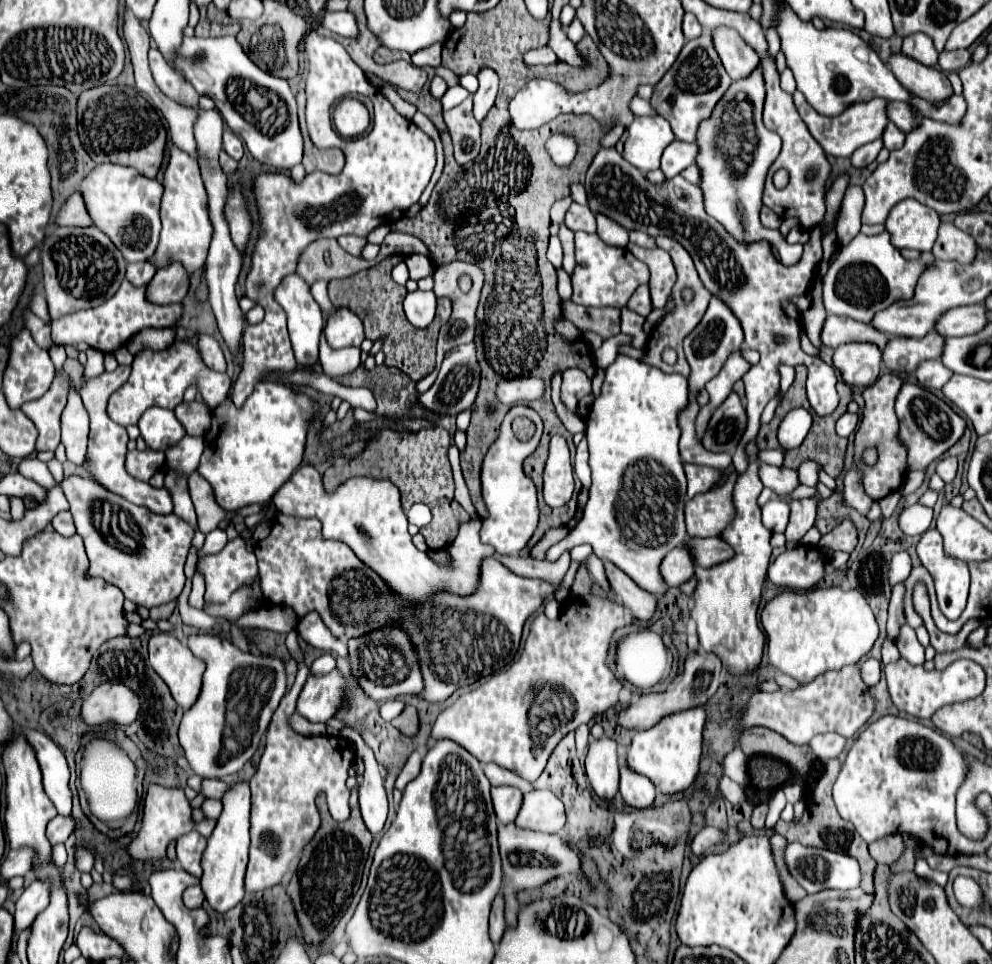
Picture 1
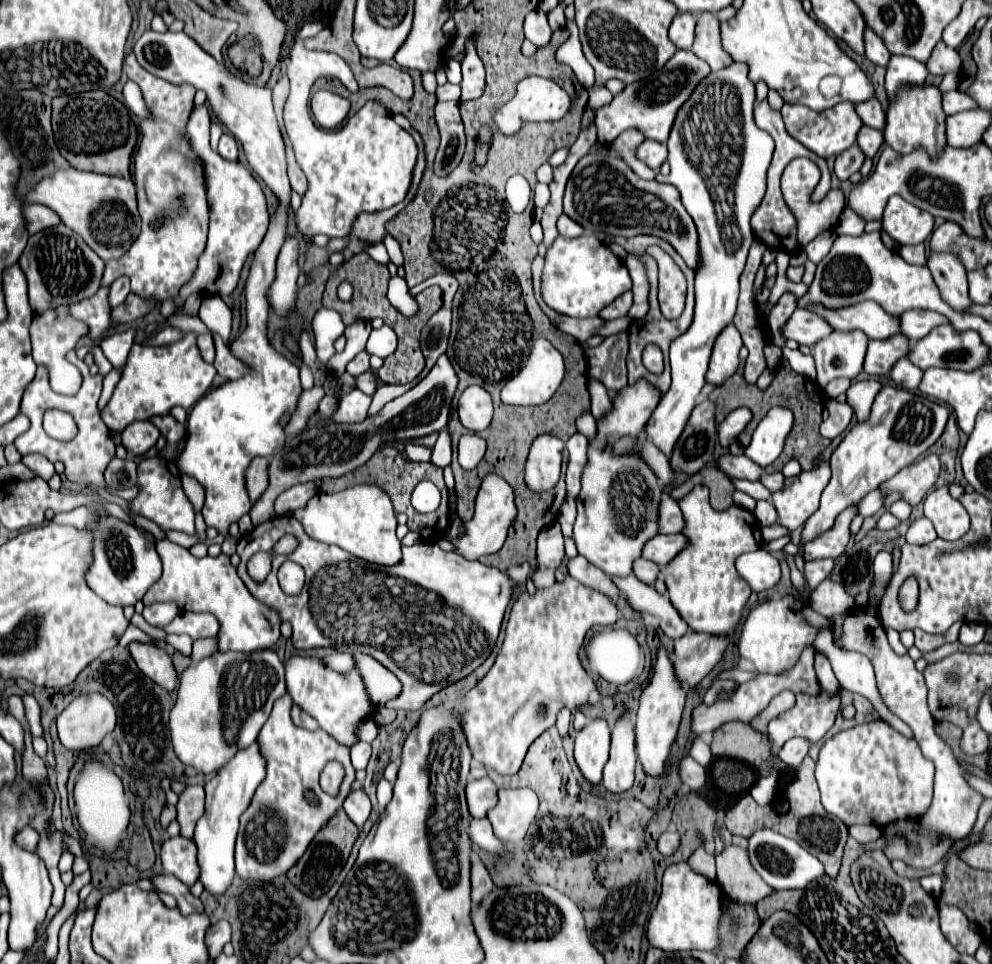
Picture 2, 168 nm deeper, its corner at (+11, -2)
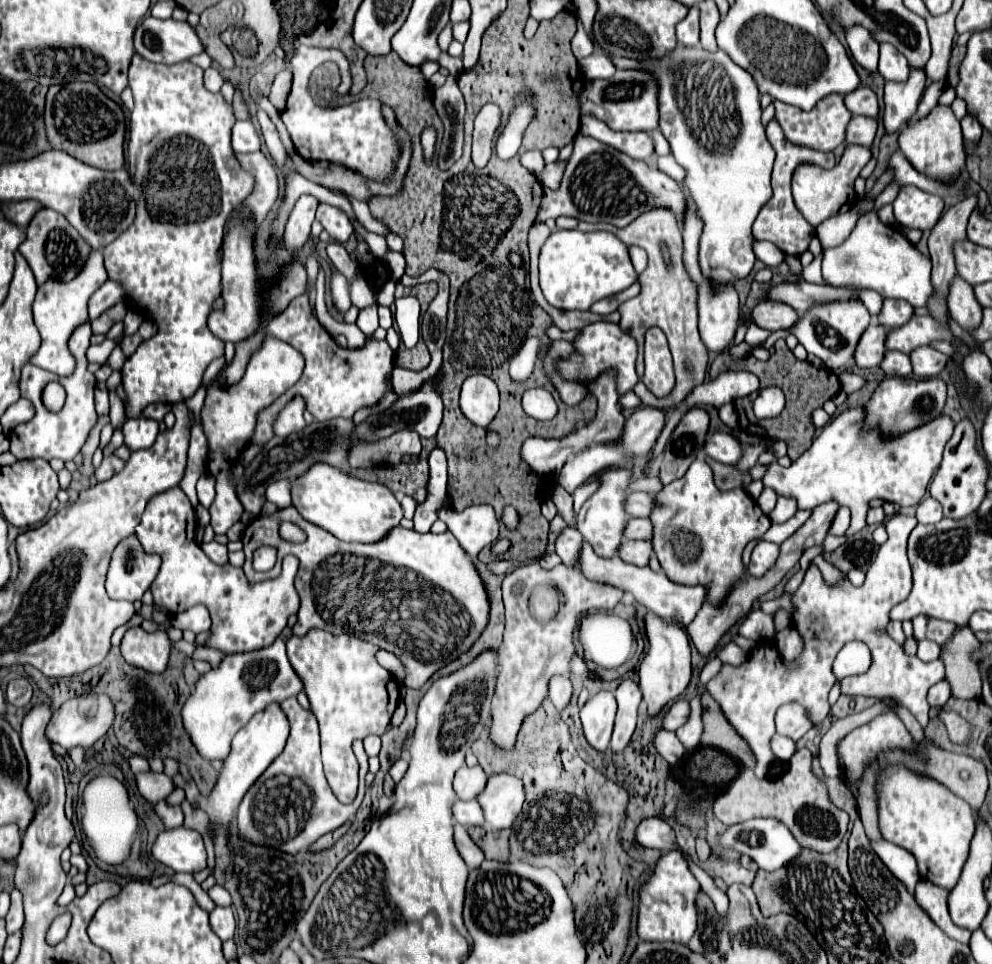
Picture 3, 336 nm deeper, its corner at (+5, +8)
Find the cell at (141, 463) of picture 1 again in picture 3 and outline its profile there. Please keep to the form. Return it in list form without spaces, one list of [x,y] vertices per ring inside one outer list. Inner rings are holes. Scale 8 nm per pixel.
[[[114,453],[112,455],[108,455],[108,457],[104,457],[104,461],[102,461],[102,465],[96,469],[96,479],[98,481],[106,481],[106,479],[110,479],[112,475],[116,475],[116,473],[120,473],[122,469],[124,469],[124,465],[126,465],[126,461],[122,461],[120,457],[116,457]]]

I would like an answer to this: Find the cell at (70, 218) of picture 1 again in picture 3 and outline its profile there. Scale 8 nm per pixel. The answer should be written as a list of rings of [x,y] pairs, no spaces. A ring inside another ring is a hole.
[[[18,201],[18,203],[2,203],[2,211],[4,215],[14,221],[18,227],[26,229],[30,225],[30,221],[34,219],[34,215],[42,209],[42,205],[38,201]]]

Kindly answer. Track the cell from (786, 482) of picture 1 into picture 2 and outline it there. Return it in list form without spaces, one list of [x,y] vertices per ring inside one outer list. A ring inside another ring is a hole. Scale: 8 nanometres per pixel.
[[[720,455],[716,459],[716,467],[720,471],[724,471],[728,477],[734,479],[750,479],[750,481],[758,481],[762,475],[762,467],[758,467],[756,463],[752,463],[746,455]]]

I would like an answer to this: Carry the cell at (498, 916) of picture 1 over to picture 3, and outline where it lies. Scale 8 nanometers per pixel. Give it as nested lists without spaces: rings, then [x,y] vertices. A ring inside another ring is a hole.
[[[456,825],[456,829],[454,829],[454,841],[456,841],[458,851],[462,853],[466,865],[470,869],[478,869],[486,857],[484,857],[482,849],[478,849],[478,845],[472,841],[472,837],[468,835],[468,831],[462,825]]]

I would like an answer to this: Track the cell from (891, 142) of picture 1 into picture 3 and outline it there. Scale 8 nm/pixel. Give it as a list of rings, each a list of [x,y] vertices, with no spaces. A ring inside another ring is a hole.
[[[856,115],[856,117],[852,117],[852,121],[848,125],[846,143],[870,147],[872,141],[874,141],[874,137],[876,137],[876,129],[878,129],[878,121],[876,119]]]

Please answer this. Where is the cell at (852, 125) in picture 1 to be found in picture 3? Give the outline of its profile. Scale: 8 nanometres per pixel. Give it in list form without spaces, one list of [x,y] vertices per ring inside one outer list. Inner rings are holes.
[[[828,95],[824,99],[820,99],[816,103],[816,107],[812,111],[804,111],[798,109],[794,105],[782,103],[782,101],[774,101],[776,107],[776,119],[780,123],[780,127],[784,129],[784,135],[788,137],[788,141],[796,143],[796,145],[806,145],[818,151],[834,151],[838,145],[842,145],[846,141],[846,127],[852,119],[850,109],[844,103],[844,95]]]

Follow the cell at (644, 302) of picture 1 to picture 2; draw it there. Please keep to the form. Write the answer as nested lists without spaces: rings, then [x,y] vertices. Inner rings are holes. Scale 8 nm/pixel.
[[[626,291],[626,293],[620,295],[614,303],[610,303],[608,307],[604,307],[604,309],[600,311],[600,317],[604,317],[606,321],[616,319],[616,317],[624,317],[630,307],[632,307],[632,291]]]

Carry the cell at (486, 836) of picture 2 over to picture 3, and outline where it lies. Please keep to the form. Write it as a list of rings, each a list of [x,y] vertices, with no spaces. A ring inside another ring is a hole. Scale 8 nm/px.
[[[456,801],[454,803],[454,819],[462,827],[482,827],[484,821],[484,811],[478,801]]]

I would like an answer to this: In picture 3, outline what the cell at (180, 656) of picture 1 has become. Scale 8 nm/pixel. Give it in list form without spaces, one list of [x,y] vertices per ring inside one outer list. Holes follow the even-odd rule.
[[[136,627],[126,631],[122,639],[122,655],[126,661],[150,673],[162,673],[168,667],[170,649],[170,639],[164,631],[146,633],[144,629]]]

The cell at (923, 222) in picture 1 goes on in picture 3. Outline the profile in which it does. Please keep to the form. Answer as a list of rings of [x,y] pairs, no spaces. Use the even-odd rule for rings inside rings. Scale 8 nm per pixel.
[[[914,185],[900,187],[900,193],[894,201],[894,217],[902,227],[908,229],[932,229],[940,219],[944,201],[936,195],[924,193]]]

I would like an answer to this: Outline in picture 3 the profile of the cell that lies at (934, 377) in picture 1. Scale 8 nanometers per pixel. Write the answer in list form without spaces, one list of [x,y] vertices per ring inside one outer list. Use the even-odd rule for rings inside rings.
[[[888,351],[880,367],[888,377],[910,377],[912,375],[912,363],[906,353]]]

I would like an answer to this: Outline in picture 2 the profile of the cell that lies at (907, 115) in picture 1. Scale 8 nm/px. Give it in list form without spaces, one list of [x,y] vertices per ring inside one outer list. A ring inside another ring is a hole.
[[[868,99],[868,101],[858,103],[856,105],[856,113],[864,121],[864,125],[868,125],[868,127],[882,129],[886,125],[886,115],[884,115],[882,105],[878,103],[878,99]]]

